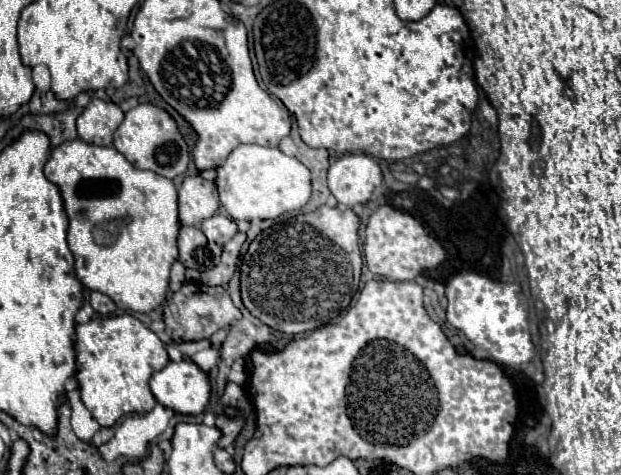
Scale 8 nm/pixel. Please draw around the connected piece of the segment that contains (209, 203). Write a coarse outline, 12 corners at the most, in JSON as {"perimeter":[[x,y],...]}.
{"perimeter":[[186,177],[178,189],[182,225],[200,225],[220,207],[214,181]]}

